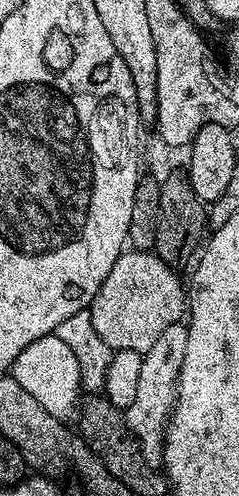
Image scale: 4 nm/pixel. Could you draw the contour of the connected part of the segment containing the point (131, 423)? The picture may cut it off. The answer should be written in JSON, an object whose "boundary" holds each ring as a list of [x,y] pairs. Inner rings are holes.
{"boundary":[[[184,322],[163,329],[155,345],[142,354],[143,366],[139,368],[135,401],[123,408],[129,432],[143,453],[143,461],[155,469],[160,468],[165,461],[165,431],[169,428],[169,415],[177,400],[177,378],[179,369],[183,369],[183,356],[187,354],[188,332],[189,328]]]}

